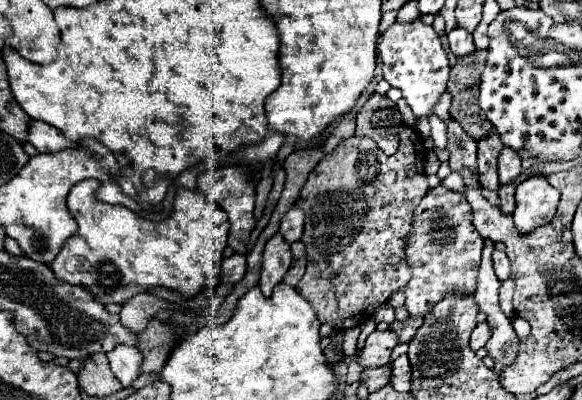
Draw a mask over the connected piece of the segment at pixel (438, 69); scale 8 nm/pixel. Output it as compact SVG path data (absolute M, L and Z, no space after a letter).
M421 20L409 24L395 22L383 34L383 40L379 42L377 50L383 60L383 78L393 88L399 88L403 92L403 98L407 100L409 108L417 118L429 118L435 112L435 104L447 92L449 70L451 70L447 52L443 50L441 40L433 30L433 26L427 26Z

